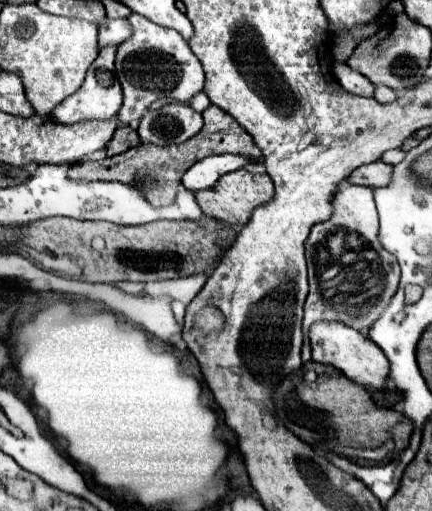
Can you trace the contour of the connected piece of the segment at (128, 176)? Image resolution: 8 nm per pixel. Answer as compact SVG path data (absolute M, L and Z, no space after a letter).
M210 105L202 115L204 115L202 131L196 137L184 141L182 145L158 147L158 145L140 143L138 147L132 147L126 153L106 157L102 161L76 163L70 167L68 177L72 181L122 181L132 187L140 187L140 191L144 191L144 197L154 207L164 207L164 205L172 203L172 199L176 199L184 171L188 171L196 161L200 161L208 155L234 153L234 155L244 155L244 157L252 159L254 163L262 163L262 159L264 159L262 151L256 147L252 135L248 135L232 115L228 115L226 111L222 111L216 105Z

